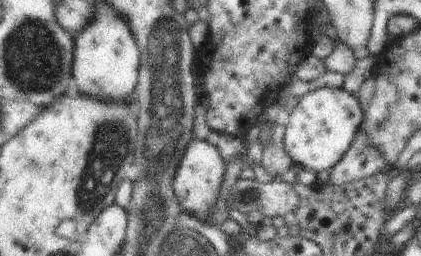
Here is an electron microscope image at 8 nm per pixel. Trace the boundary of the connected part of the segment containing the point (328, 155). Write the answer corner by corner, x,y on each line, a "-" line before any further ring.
324,87
305,94
291,113
286,133
286,148
296,163
302,164
305,169
309,168
318,172
333,171
335,164
341,161
350,150
355,135
358,135
359,125
363,121
360,102
358,97
353,97
351,92
343,88

